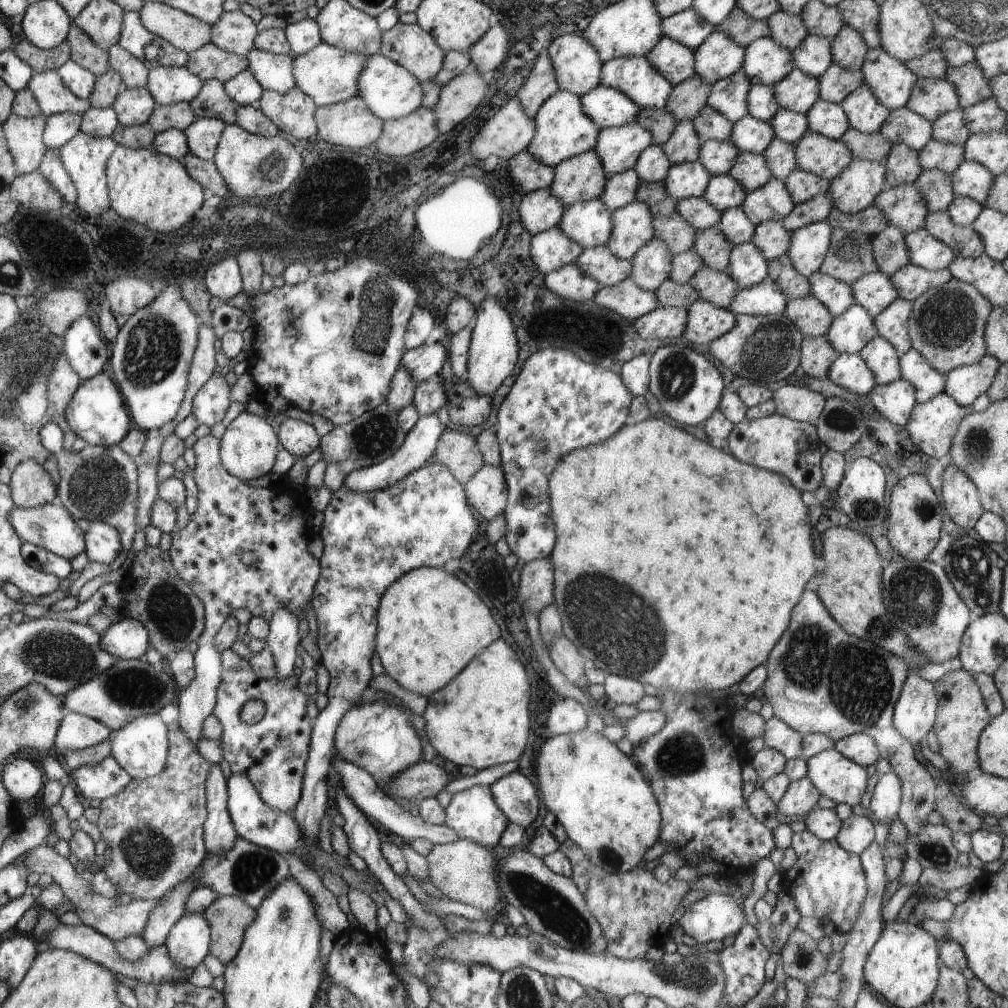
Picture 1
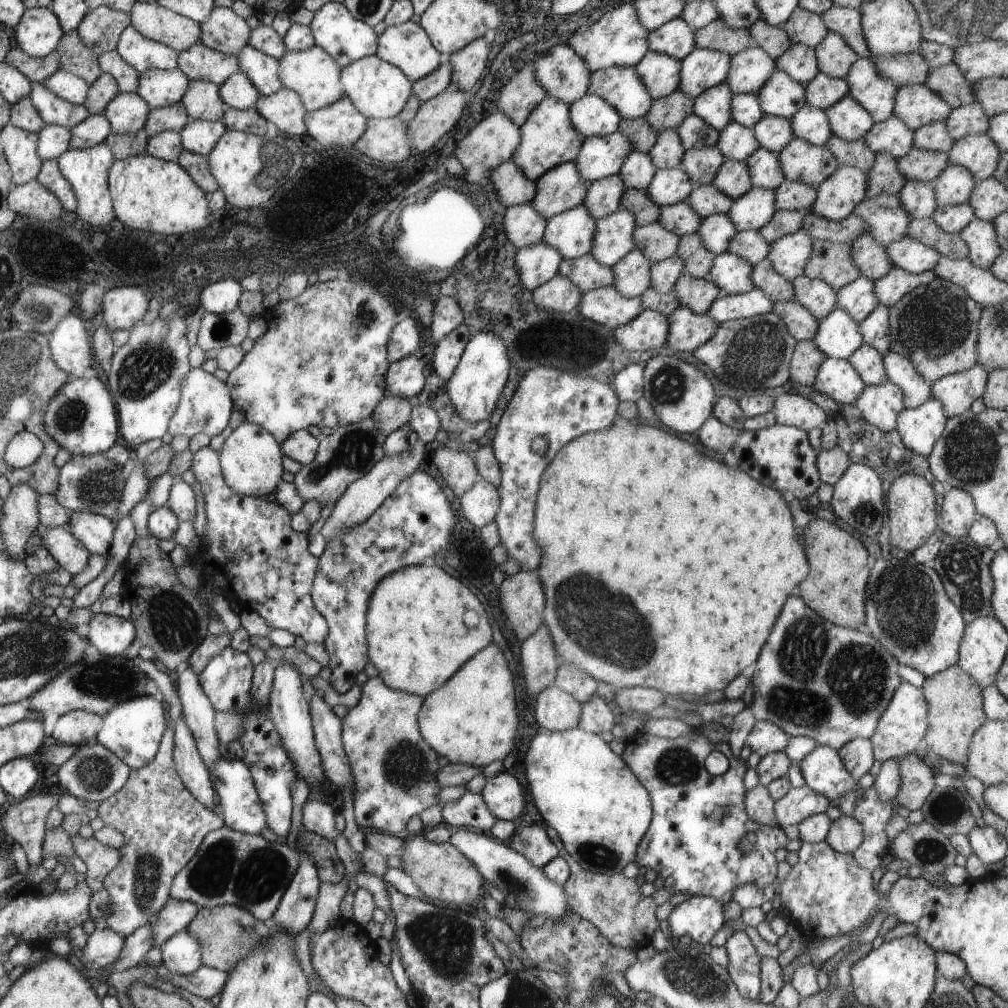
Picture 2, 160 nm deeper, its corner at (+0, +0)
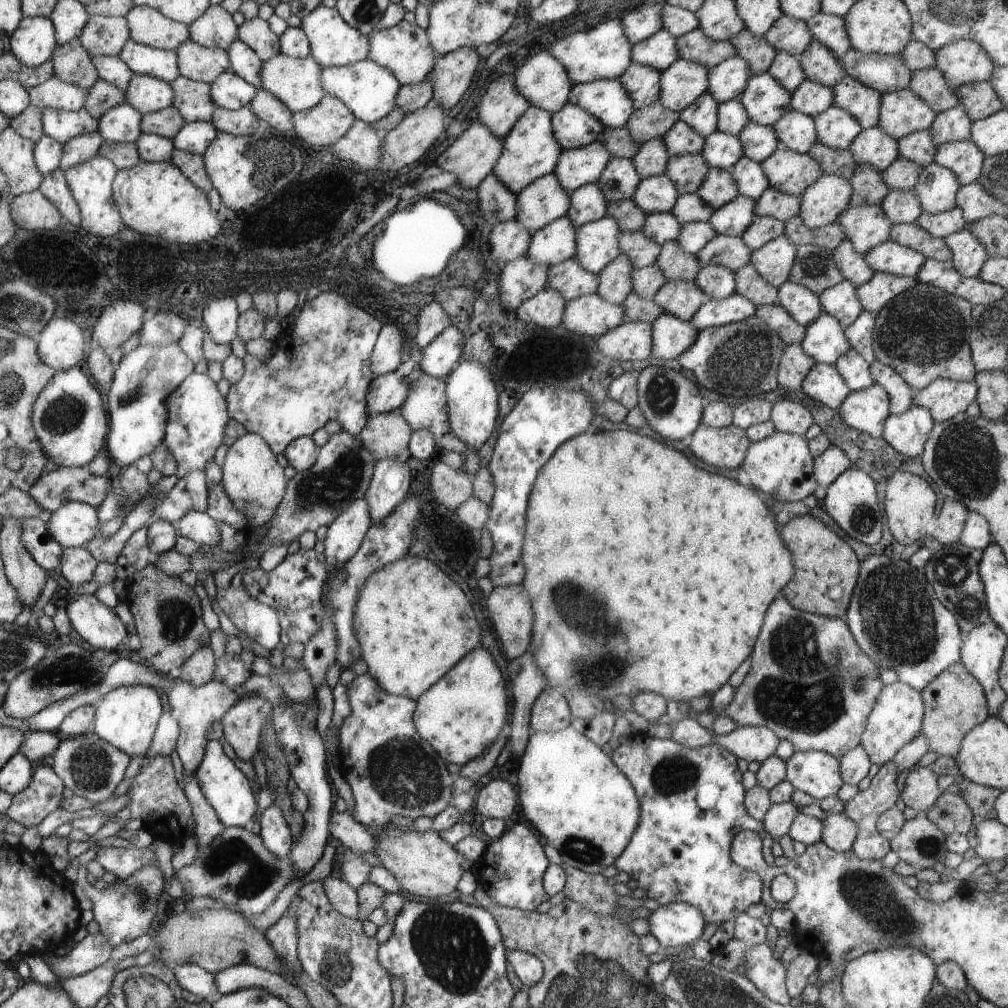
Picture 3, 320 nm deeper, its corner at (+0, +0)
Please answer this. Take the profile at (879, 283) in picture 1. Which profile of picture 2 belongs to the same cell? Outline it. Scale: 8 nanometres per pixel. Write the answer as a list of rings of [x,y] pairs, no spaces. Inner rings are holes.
[[[860,275],[851,283],[837,290],[838,308],[844,309],[857,322],[861,323],[865,316],[879,304],[874,294],[875,281]]]

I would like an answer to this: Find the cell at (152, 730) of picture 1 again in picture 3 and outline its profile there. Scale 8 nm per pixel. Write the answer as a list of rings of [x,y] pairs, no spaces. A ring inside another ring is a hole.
[[[122,686],[108,692],[102,704],[96,707],[96,716],[91,732],[98,738],[112,744],[114,748],[122,750],[130,758],[134,756],[147,756],[150,744],[157,733],[158,724],[162,718],[162,704],[160,694],[152,686]]]

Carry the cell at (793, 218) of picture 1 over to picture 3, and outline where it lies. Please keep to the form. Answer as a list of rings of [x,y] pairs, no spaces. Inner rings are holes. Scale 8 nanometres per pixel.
[[[757,216],[754,222],[741,234],[744,244],[752,251],[759,250],[768,242],[783,236],[786,230],[786,221],[780,222],[770,216]]]

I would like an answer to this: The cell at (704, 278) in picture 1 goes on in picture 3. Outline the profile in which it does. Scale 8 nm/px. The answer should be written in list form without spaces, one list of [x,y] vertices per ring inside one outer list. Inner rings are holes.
[[[694,280],[668,281],[652,298],[652,301],[662,308],[663,313],[674,314],[686,321],[690,321],[698,312],[698,308],[708,300],[711,300],[710,296],[704,294]]]

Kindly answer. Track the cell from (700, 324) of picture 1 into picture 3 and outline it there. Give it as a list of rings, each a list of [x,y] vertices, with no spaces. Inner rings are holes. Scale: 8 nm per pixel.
[[[663,313],[652,322],[654,326],[653,353],[651,358],[659,362],[681,357],[697,342],[700,330],[692,322],[682,320],[674,314]]]

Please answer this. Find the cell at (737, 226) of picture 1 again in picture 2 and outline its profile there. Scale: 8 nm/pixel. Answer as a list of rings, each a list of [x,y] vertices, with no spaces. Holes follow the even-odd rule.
[[[727,214],[710,215],[700,221],[696,233],[701,240],[701,246],[715,255],[726,252],[731,238],[737,233]]]

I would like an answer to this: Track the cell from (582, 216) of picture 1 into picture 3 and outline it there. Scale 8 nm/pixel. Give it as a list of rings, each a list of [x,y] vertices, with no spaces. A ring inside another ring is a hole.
[[[565,216],[534,233],[526,256],[552,267],[576,256],[577,246],[577,227]]]

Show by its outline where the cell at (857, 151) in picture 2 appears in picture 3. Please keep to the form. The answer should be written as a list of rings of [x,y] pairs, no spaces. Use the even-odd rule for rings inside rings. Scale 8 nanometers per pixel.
[[[816,142],[808,153],[820,164],[823,175],[842,176],[842,178],[852,178],[856,172],[856,166],[860,164],[858,160],[854,160],[854,156],[850,154],[850,150],[834,150],[828,148],[820,142]]]

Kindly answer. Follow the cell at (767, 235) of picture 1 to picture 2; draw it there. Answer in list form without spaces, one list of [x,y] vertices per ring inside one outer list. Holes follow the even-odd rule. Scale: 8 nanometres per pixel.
[[[757,230],[738,231],[730,241],[726,252],[738,255],[743,261],[755,265],[767,258],[770,243],[759,235]]]

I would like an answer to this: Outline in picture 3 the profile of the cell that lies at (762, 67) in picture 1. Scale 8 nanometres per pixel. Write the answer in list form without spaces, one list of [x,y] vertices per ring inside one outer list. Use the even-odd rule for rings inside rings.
[[[735,55],[710,68],[708,93],[712,94],[718,103],[738,99],[752,75],[750,64]]]

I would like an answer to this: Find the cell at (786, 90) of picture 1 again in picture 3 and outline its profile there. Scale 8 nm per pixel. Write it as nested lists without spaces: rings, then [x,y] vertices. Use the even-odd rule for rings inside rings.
[[[768,72],[752,75],[738,99],[750,121],[763,126],[776,124],[784,114],[793,110],[790,106],[792,94]]]

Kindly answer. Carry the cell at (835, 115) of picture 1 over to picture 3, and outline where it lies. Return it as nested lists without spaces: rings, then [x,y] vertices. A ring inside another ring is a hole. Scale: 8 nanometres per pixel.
[[[792,110],[784,114],[776,124],[772,125],[776,138],[786,146],[788,150],[808,153],[818,140],[816,136],[816,122],[812,116],[806,116],[802,112]]]

